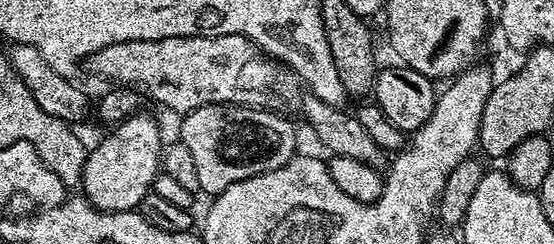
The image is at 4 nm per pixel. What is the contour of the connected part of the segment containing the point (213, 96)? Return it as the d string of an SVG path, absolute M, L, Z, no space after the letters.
M237 33L120 42L89 55L88 66L95 77L106 78L109 84L130 87L146 99L154 98L159 105L174 110L177 116L204 106L244 105L245 92L274 81L279 72L270 55L249 37Z

